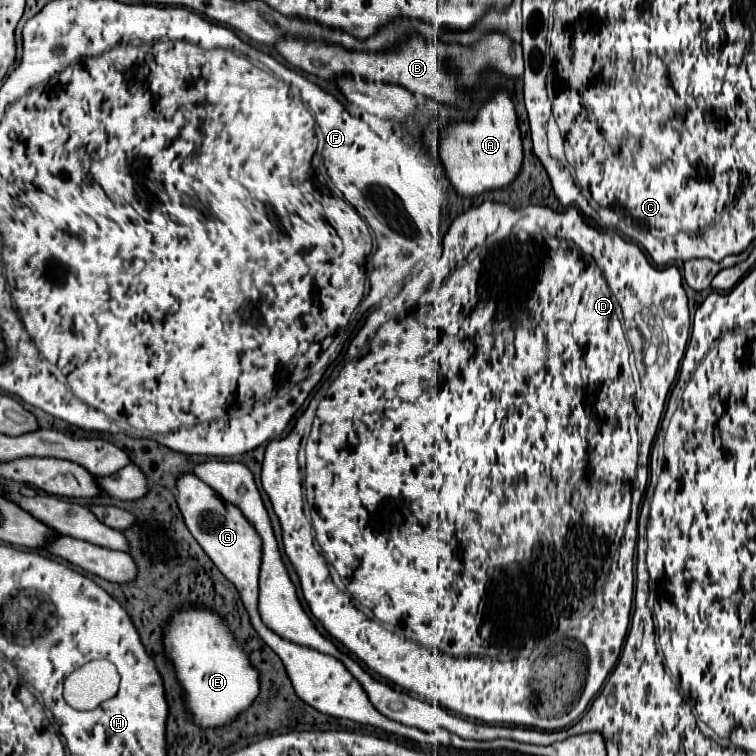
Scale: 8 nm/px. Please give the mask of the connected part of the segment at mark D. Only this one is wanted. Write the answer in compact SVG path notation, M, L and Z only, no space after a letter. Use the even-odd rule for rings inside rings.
M482 202L480 206L470 208L452 220L442 244L442 256L436 260L434 266L428 266L426 272L420 274L422 288L414 288L408 294L404 294L406 290L402 288L396 298L388 300L386 304L380 304L380 308L374 310L380 312L378 320L372 320L370 324L368 318L362 330L356 334L352 346L358 346L358 352L342 367L340 374L328 388L326 396L322 398L321 393L316 394L308 408L297 418L296 426L290 434L282 440L272 440L266 446L266 456L262 462L262 488L268 494L276 516L280 518L284 552L300 578L302 594L308 602L310 612L320 622L324 622L322 626L330 636L340 640L370 670L404 688L418 699L444 706L454 714L462 714L464 718L472 718L486 724L540 728L548 732L562 730L574 724L584 714L592 698L600 692L606 676L610 674L621 654L628 633L634 596L632 568L638 538L636 523L648 484L650 453L660 418L664 413L666 396L674 378L678 376L680 362L686 351L690 330L688 298L682 288L682 278L676 266L668 266L664 270L652 268L644 252L634 242L626 242L618 232L600 232L588 226L576 208L568 208L564 212L554 212L544 206L526 206L524 210L512 210L506 204ZM632 378L637 386L635 394L632 394ZM562 606L566 606L566 612L568 606L592 608L588 614L580 614L580 622L576 622L576 628L568 632L586 646L586 654L588 650L592 650L592 654L588 654L586 666L586 654L580 642L562 640L552 646L546 656L534 662L534 674L530 680L530 704L528 662L524 662L524 658L528 658L528 654L532 654L536 646L548 646L550 634L554 634L556 624L560 624Z

